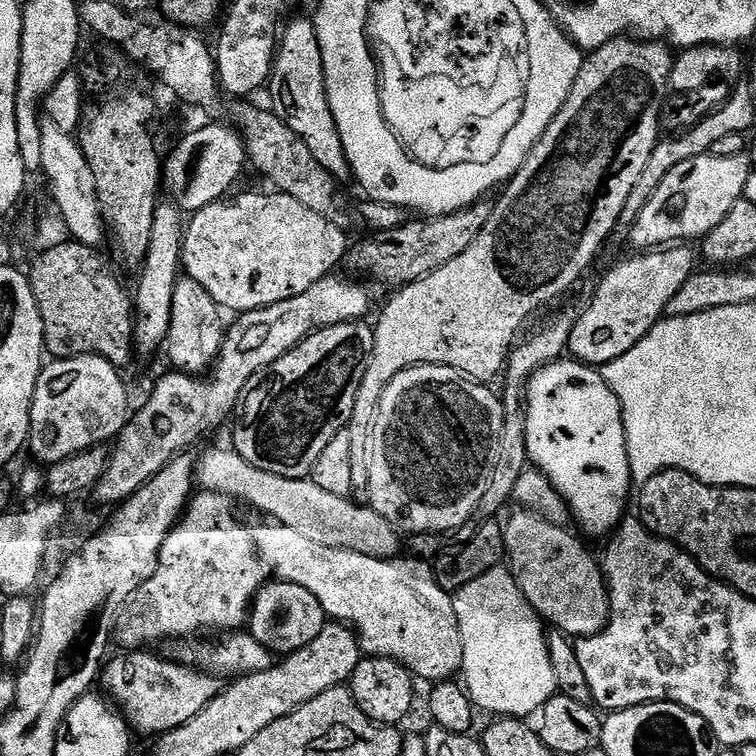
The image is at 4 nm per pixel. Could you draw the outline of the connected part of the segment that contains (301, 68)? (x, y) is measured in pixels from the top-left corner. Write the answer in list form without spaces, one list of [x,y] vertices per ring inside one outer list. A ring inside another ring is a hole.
[[[311,19],[290,20],[283,27],[277,41],[272,74],[269,76],[269,90],[271,111],[302,138],[309,147],[310,154],[337,183],[346,184],[348,180],[350,182],[353,179],[352,168],[346,158],[333,111],[330,110],[321,47],[318,46],[316,26]]]

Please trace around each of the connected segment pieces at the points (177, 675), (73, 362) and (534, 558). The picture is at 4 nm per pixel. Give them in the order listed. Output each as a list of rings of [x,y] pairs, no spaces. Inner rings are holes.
[[[132,650],[124,655],[128,657],[116,656],[113,660],[111,657],[103,665],[98,677],[99,683],[104,683],[103,691],[115,701],[124,719],[137,733],[171,732],[172,729],[190,722],[194,714],[214,702],[214,698],[218,698],[222,690],[221,677],[210,672],[200,672],[172,660],[167,663],[148,652],[151,651]]]
[[[75,356],[69,360],[53,359],[40,369],[38,386],[34,390],[32,417],[28,431],[27,451],[41,465],[57,464],[87,448],[115,441],[130,419],[128,388],[124,385],[121,369],[112,365],[104,356]]]
[[[516,510],[503,529],[507,567],[516,579],[516,585],[528,599],[529,606],[541,620],[568,638],[593,636],[608,625],[608,586],[604,583],[604,573],[601,565],[597,561],[595,564],[591,554],[584,549],[579,535],[571,536],[567,527],[555,528],[550,522],[527,510]]]

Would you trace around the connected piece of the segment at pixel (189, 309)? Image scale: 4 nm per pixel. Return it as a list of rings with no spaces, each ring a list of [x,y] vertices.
[[[187,274],[181,275],[174,286],[174,306],[170,310],[170,330],[166,353],[172,359],[171,367],[177,372],[186,372],[189,376],[199,377],[207,373],[215,364],[220,347],[224,341],[225,325],[220,325],[222,309],[220,305],[202,290],[194,278]]]

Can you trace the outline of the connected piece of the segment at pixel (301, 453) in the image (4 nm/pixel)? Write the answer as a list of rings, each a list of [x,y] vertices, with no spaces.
[[[347,320],[345,324],[311,332],[303,342],[294,346],[294,350],[290,350],[290,354],[282,354],[278,362],[256,372],[254,378],[246,382],[236,403],[230,441],[234,451],[258,470],[291,480],[311,477],[314,462],[318,462],[330,438],[345,431],[350,414],[354,414],[354,398],[358,395],[358,386],[362,386],[362,374],[366,374],[366,366],[370,366],[375,337],[371,323]]]

